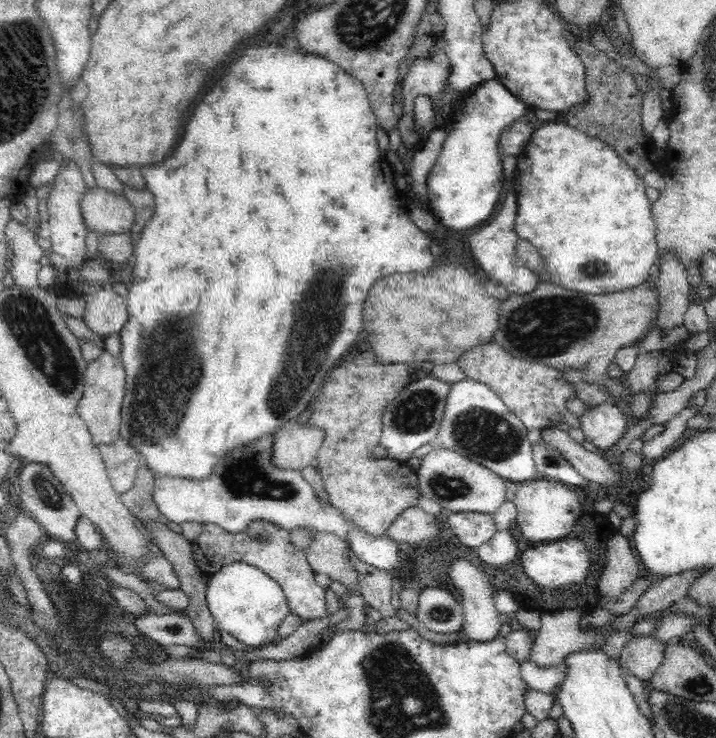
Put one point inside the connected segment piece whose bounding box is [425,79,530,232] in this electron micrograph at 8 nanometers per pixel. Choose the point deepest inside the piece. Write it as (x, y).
(462, 189)

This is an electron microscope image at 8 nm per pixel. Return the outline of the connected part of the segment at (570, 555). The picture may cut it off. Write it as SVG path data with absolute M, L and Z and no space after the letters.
M558 540L554 544L544 544L534 550L526 550L520 556L523 573L538 588L547 588L548 590L568 590L583 586L582 582L588 578L590 570L590 556L586 544L580 540Z

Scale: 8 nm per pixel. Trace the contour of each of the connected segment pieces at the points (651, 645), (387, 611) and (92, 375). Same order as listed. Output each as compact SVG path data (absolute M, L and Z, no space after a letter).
M652 634L634 637L622 649L618 665L623 670L632 672L642 681L649 680L662 664L666 646L667 643L660 641Z
M349 548L348 555L350 555L350 561L354 563L354 567L358 571L362 596L366 604L374 608L374 613L378 614L380 618L385 619L388 616L394 616L395 608L390 602L391 590L397 585L394 577L360 562L354 554L351 554Z
M104 350L98 360L87 366L85 387L76 403L78 416L86 423L92 444L112 444L119 438L120 405L124 396L125 375L121 359L116 359Z

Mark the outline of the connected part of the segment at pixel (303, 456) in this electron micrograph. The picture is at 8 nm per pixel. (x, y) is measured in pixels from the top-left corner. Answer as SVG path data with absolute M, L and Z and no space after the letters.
M292 420L273 434L269 459L276 470L300 472L314 464L323 441L323 432L307 424L296 426L298 424Z

